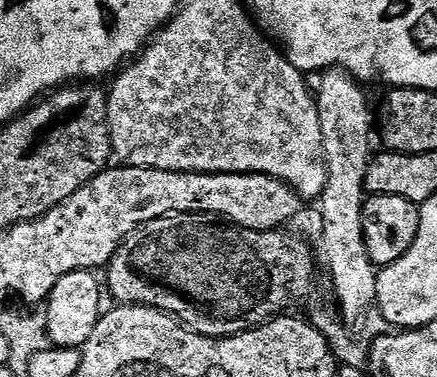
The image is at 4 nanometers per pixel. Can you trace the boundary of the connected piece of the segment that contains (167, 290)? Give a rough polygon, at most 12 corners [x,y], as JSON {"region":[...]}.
{"region":[[205,212],[142,225],[106,269],[117,305],[236,336],[309,295],[288,230]]}

